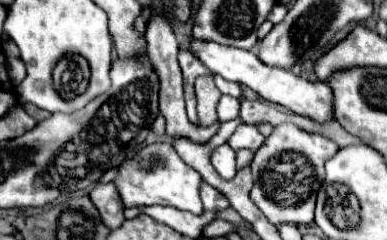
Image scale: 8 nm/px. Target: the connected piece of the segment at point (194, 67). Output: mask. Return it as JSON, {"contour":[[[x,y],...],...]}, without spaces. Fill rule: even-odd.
{"contour":[[[181,49],[179,51],[179,65],[183,69],[183,81],[185,81],[185,101],[187,101],[187,115],[191,119],[191,123],[197,125],[197,113],[195,113],[195,89],[193,83],[197,77],[201,75],[209,75],[211,71],[207,71],[207,67],[203,67],[199,63],[199,59],[195,59],[195,55],[191,55],[191,51]]]}

